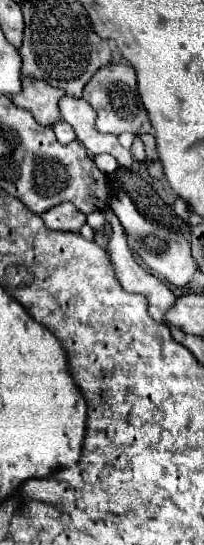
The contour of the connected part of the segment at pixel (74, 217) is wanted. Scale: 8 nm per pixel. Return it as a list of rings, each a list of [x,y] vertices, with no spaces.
[[[59,204],[47,212],[43,212],[43,222],[51,230],[65,230],[65,232],[79,232],[85,224],[85,214],[79,212],[73,204]]]

